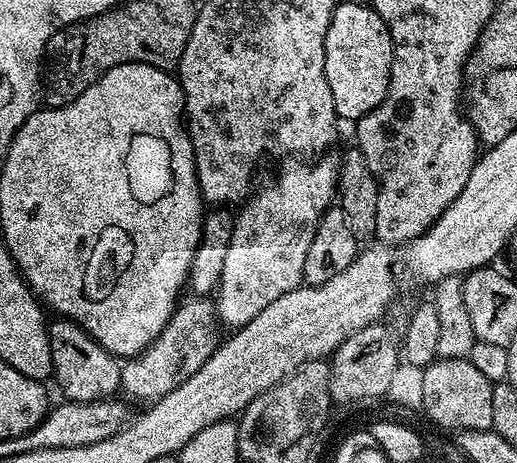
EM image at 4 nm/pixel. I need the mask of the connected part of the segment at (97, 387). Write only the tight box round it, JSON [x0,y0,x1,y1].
[47,317,120,403]

